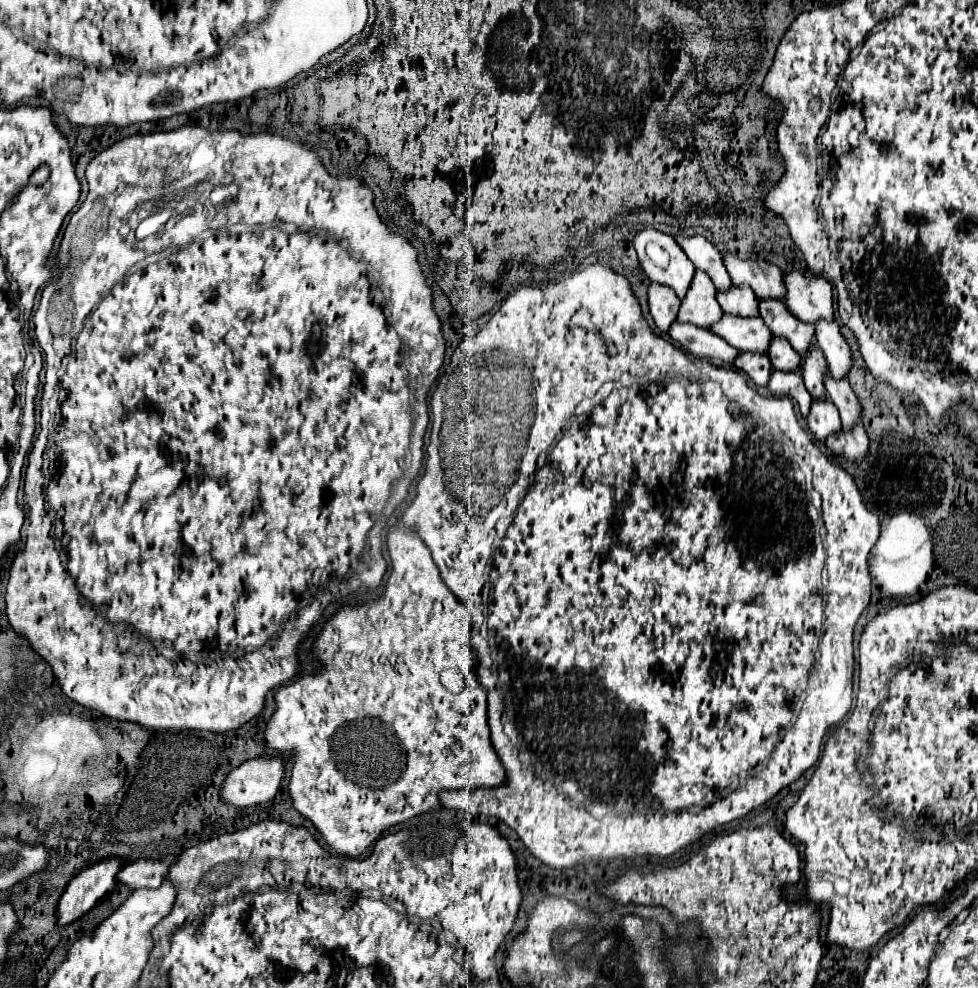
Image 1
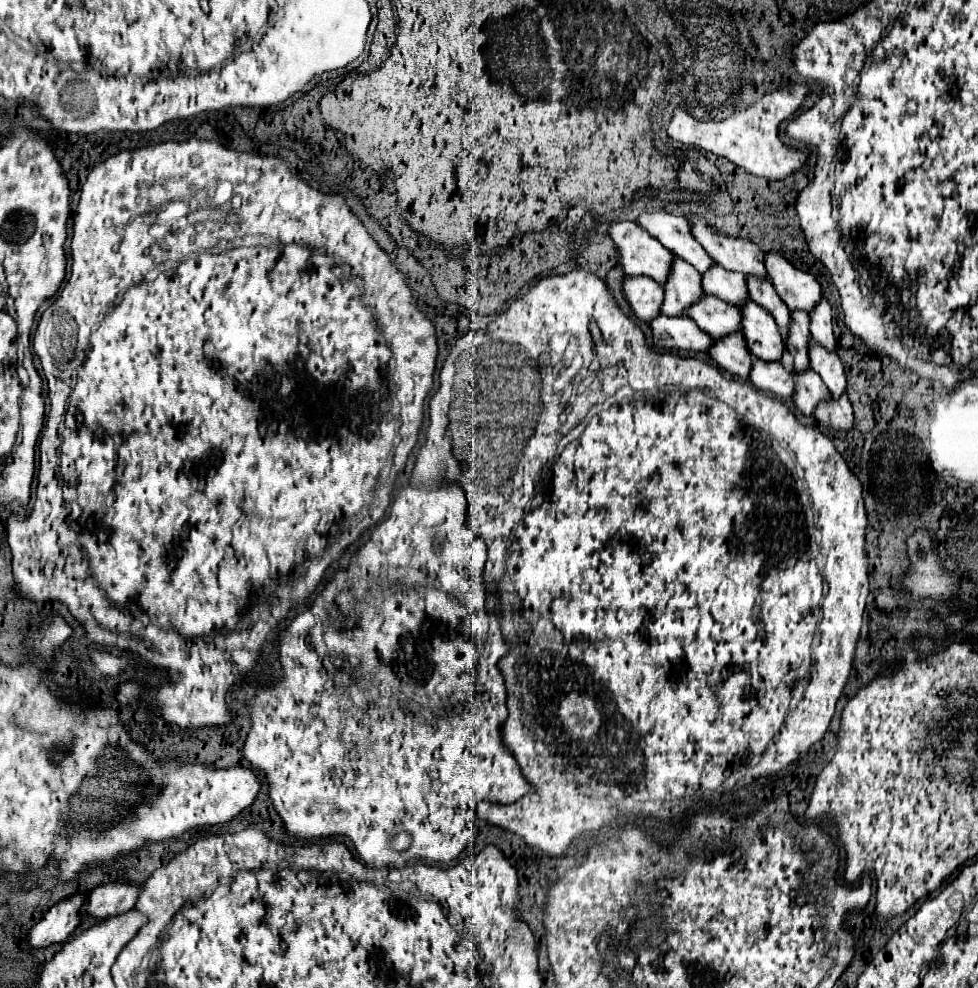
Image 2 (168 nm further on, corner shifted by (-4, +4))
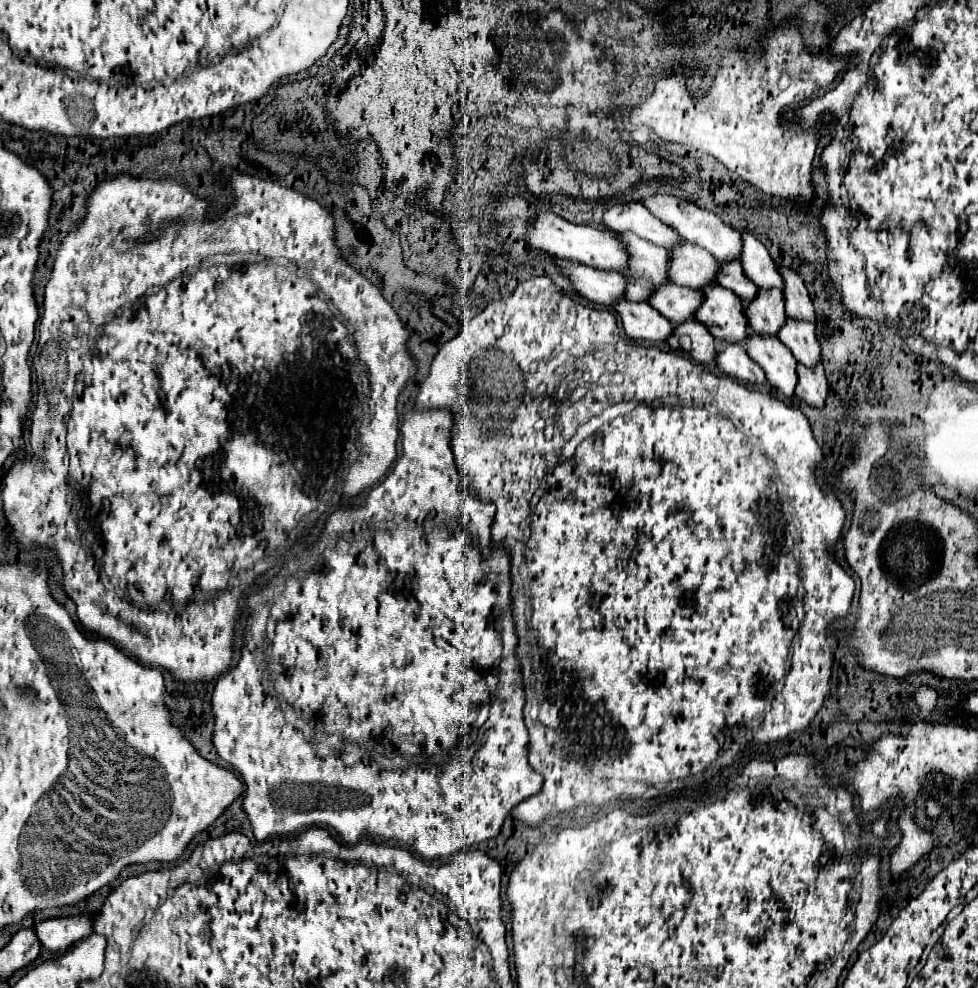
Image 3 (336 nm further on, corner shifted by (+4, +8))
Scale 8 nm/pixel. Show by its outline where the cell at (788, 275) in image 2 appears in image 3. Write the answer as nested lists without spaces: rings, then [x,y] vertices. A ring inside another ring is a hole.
[[[742,233],[742,243],[742,267],[748,279],[754,281],[760,289],[784,291],[784,277],[780,273],[778,263],[770,257],[768,249],[750,233]]]

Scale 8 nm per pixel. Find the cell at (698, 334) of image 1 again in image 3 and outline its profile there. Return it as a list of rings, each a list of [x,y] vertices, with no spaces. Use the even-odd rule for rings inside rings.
[[[622,301],[614,305],[622,317],[626,335],[644,341],[666,341],[674,333],[674,325],[648,303]]]

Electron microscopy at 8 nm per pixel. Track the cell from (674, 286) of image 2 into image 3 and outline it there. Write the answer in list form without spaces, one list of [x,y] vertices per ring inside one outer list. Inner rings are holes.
[[[622,233],[622,243],[630,253],[630,269],[626,271],[628,277],[626,299],[634,303],[648,303],[652,291],[658,285],[670,283],[668,275],[670,257],[666,249],[642,241],[634,237],[634,233]]]

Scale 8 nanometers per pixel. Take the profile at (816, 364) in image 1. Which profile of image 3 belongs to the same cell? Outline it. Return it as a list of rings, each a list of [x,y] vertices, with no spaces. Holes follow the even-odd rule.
[[[760,289],[754,303],[746,305],[746,315],[750,317],[750,329],[762,335],[778,335],[782,325],[786,325],[786,309],[780,289]]]

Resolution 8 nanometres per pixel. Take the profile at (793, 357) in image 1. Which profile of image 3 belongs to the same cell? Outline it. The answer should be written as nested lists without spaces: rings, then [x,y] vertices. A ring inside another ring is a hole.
[[[712,285],[704,291],[704,303],[696,313],[696,319],[702,321],[720,343],[748,339],[748,317],[740,297],[720,285]]]

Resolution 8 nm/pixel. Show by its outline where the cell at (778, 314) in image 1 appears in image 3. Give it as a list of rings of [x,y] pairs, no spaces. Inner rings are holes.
[[[732,261],[726,265],[720,265],[720,273],[718,273],[718,285],[734,291],[744,305],[752,303],[754,297],[758,295],[758,287],[746,277],[740,261]]]

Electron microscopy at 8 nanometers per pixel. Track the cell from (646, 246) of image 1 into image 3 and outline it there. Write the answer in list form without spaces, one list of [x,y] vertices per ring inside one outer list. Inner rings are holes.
[[[540,213],[534,217],[534,227],[526,235],[526,243],[536,249],[544,249],[560,259],[572,259],[578,263],[586,263],[604,271],[620,271],[624,273],[630,263],[630,255],[622,245],[622,237],[616,231],[598,229],[592,225],[576,225],[554,213]]]

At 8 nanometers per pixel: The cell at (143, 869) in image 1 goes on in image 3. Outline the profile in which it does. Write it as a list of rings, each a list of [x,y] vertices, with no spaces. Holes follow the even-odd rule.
[[[78,913],[68,917],[50,917],[36,925],[36,935],[48,951],[60,951],[94,931],[94,915]]]

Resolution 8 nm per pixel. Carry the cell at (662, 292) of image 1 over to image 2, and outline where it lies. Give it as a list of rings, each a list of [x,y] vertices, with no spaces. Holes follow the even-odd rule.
[[[626,277],[622,291],[632,313],[640,321],[650,321],[660,315],[664,291],[656,281],[650,281],[650,277]]]

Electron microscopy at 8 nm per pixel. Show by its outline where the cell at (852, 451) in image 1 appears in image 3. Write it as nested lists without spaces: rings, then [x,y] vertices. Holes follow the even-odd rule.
[[[798,365],[796,397],[814,409],[826,407],[828,381],[826,381],[822,365],[818,365],[818,369],[806,369],[804,365]]]

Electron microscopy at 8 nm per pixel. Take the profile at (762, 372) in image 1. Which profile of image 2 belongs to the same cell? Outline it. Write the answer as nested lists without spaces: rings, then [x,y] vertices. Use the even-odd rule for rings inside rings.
[[[728,333],[726,337],[714,339],[708,355],[728,373],[748,379],[752,367],[752,355],[744,343],[742,333]]]

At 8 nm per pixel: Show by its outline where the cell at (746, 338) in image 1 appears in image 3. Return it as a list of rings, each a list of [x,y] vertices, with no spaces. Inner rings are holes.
[[[674,283],[658,287],[650,297],[650,305],[658,309],[674,325],[696,319],[696,311],[702,307],[702,303],[704,303],[702,291],[686,289]]]

